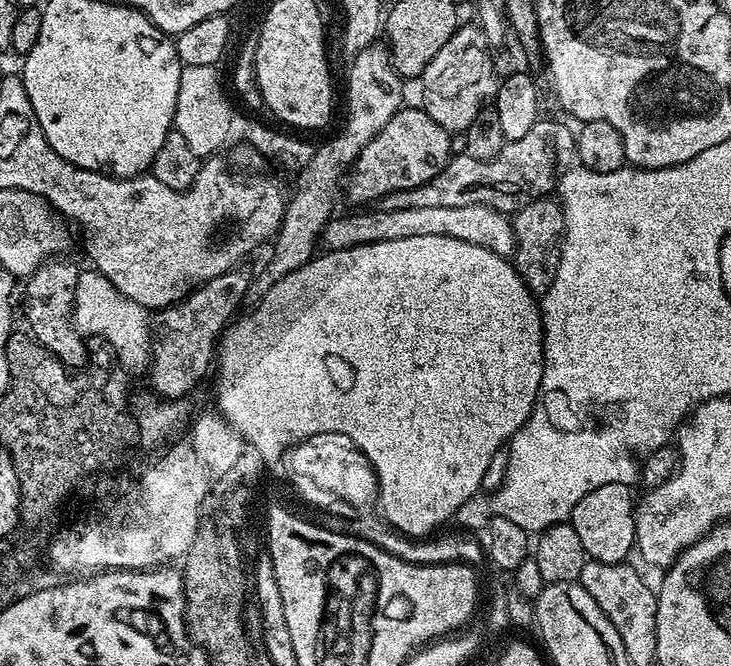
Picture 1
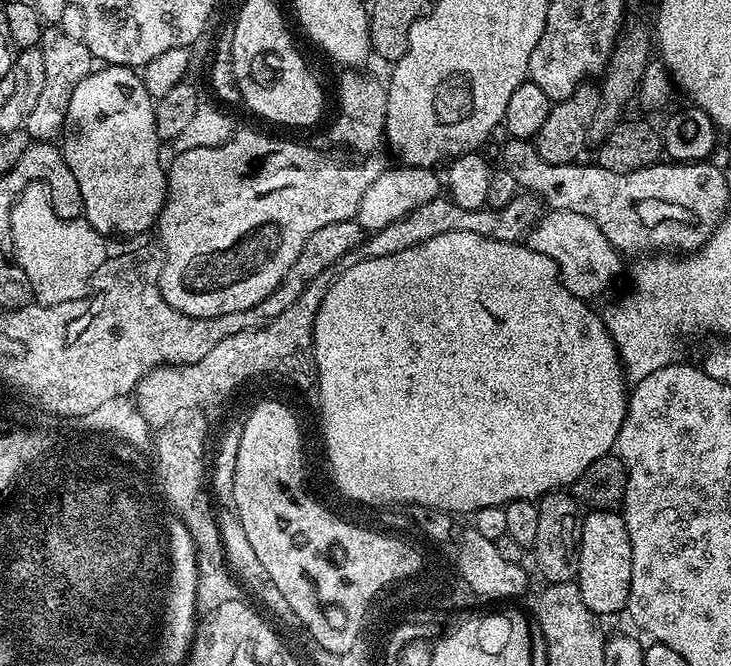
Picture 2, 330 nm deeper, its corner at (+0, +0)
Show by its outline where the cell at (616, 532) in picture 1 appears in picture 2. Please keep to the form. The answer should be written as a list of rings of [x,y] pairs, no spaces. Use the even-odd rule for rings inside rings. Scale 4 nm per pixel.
[[[589,511],[583,517],[580,526],[580,561],[576,575],[582,594],[582,602],[598,618],[623,613],[630,594],[630,570],[632,569],[632,551],[630,534],[626,522],[619,511]]]

